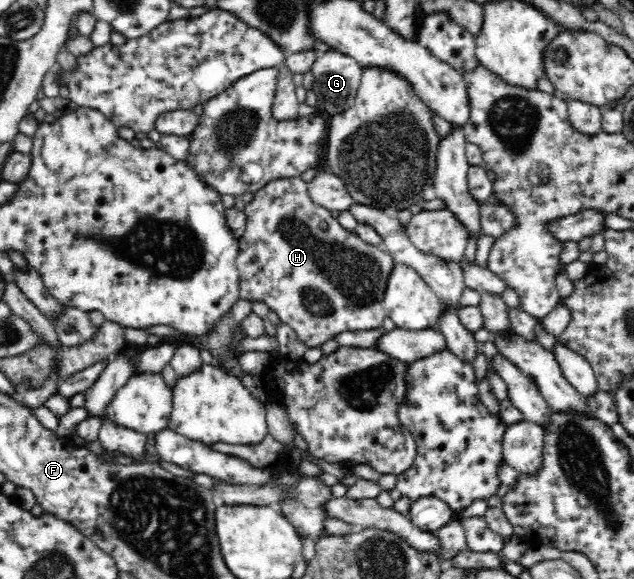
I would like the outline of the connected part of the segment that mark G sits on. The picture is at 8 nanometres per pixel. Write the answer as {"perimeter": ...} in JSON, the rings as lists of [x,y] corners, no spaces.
{"perimeter":[[[330,49],[317,54],[309,74],[314,75],[313,92],[318,98],[317,112],[334,116],[353,105],[363,67],[355,58]]]}

